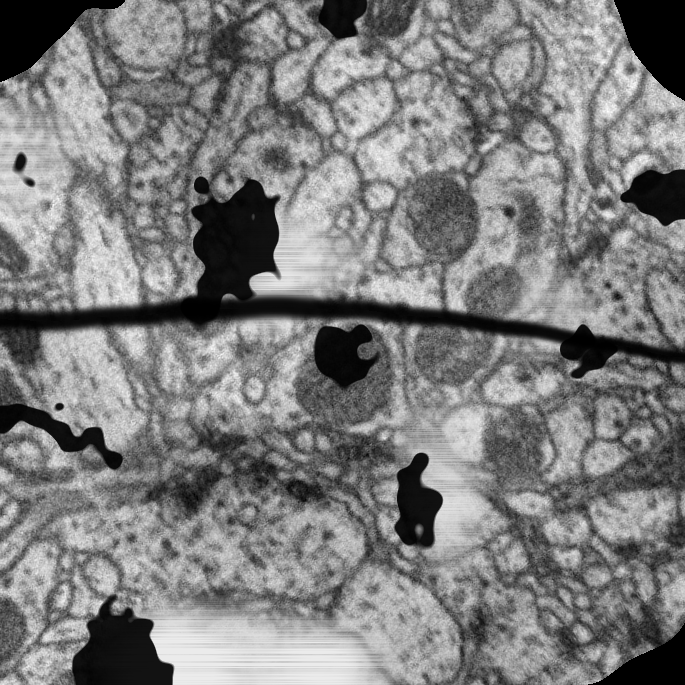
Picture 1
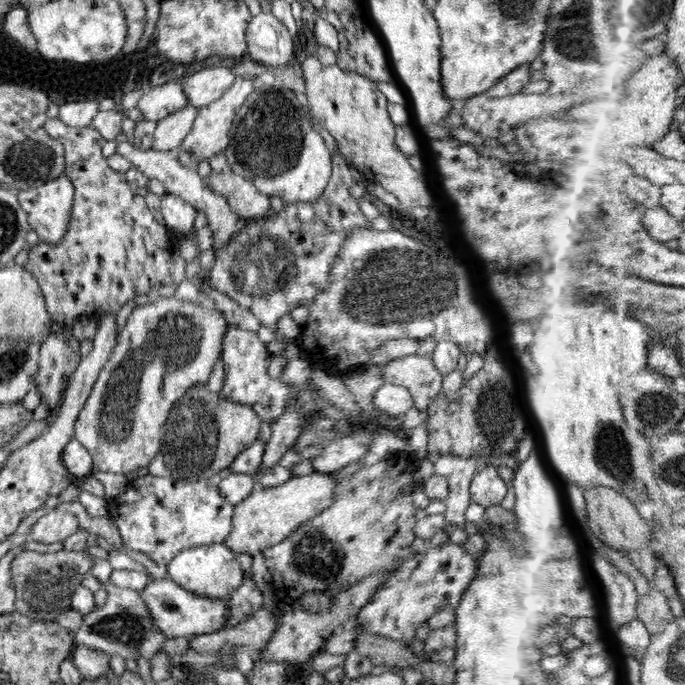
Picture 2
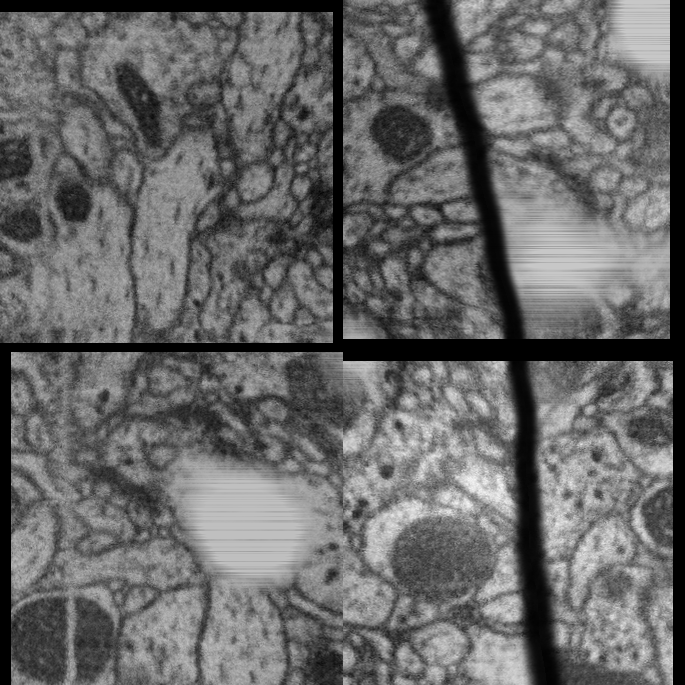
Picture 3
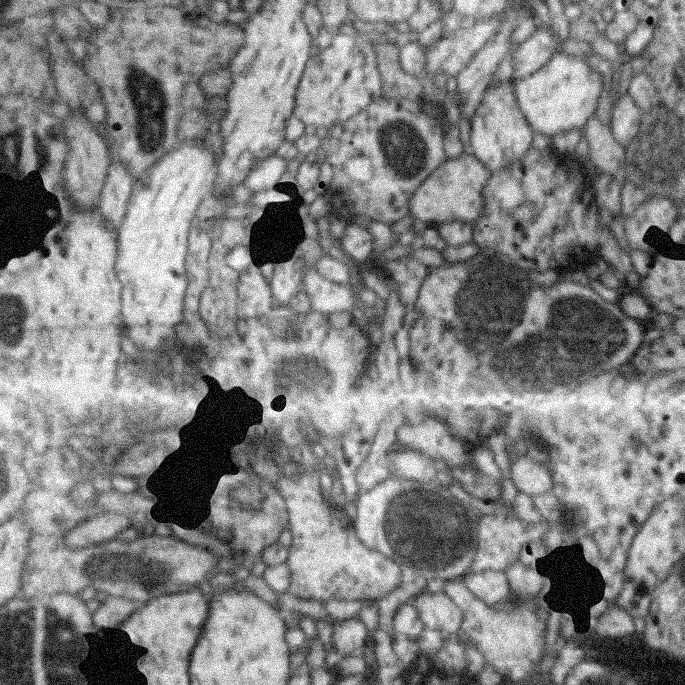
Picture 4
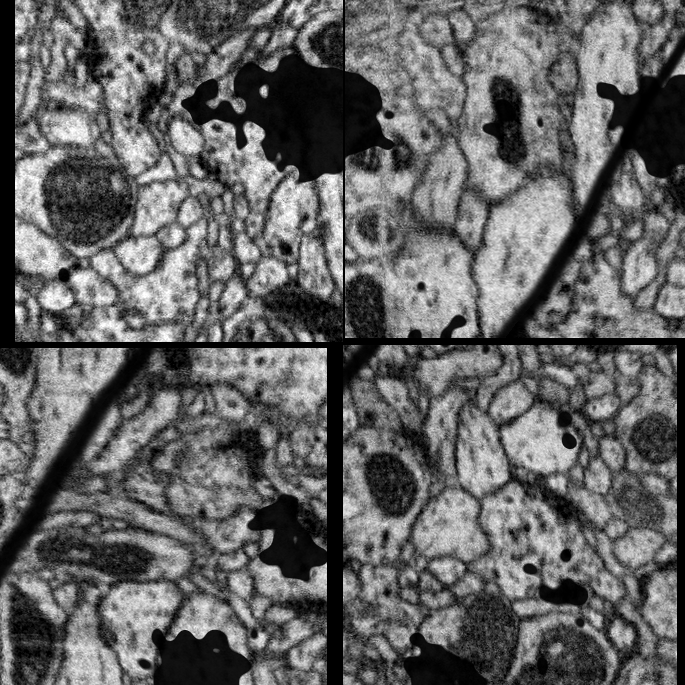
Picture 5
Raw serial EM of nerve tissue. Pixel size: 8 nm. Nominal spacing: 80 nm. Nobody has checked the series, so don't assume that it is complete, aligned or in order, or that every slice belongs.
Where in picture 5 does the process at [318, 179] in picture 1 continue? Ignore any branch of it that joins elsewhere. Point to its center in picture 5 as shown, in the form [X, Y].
[454, 524]

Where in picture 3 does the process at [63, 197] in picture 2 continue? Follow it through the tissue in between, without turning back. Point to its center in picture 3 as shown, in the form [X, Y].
[609, 544]

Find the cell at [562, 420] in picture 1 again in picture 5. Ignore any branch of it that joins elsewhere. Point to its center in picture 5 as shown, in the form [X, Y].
[159, 204]

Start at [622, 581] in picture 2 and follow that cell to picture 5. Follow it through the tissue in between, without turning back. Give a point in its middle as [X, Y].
[510, 127]

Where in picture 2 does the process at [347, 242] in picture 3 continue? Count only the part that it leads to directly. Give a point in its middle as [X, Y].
[336, 455]

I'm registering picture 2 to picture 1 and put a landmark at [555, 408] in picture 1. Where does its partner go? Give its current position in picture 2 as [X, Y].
[218, 150]

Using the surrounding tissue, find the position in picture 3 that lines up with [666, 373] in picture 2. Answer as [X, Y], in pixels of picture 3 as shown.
[5, 253]

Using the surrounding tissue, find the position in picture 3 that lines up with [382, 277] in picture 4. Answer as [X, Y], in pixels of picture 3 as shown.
[375, 264]

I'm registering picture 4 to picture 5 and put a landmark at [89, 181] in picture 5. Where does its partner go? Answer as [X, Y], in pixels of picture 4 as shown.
[427, 512]

